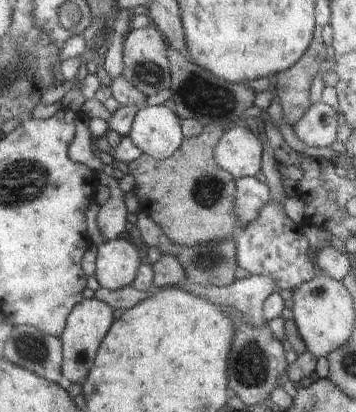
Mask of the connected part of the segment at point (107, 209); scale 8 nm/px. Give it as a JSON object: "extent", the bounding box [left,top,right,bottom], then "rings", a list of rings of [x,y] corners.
{"extent":[97,178,132,241],"rings":[[[111,178],[108,185],[111,198],[100,206],[97,226],[104,241],[118,238],[125,229],[131,229],[132,217],[128,214],[124,204],[124,192],[119,188],[117,180]]]}

